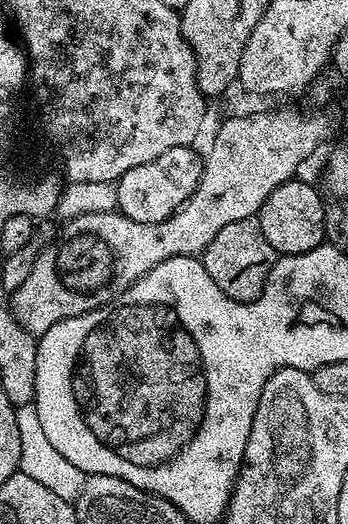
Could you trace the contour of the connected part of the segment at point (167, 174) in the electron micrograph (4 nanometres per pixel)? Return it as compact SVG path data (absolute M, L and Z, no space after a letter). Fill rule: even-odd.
M193 146L168 149L168 153L160 153L160 157L147 161L145 165L136 165L136 169L128 169L128 173L124 173L116 181L117 210L132 221L141 223L155 223L172 217L172 213L179 211L184 201L192 197L202 176L204 159L194 150Z

